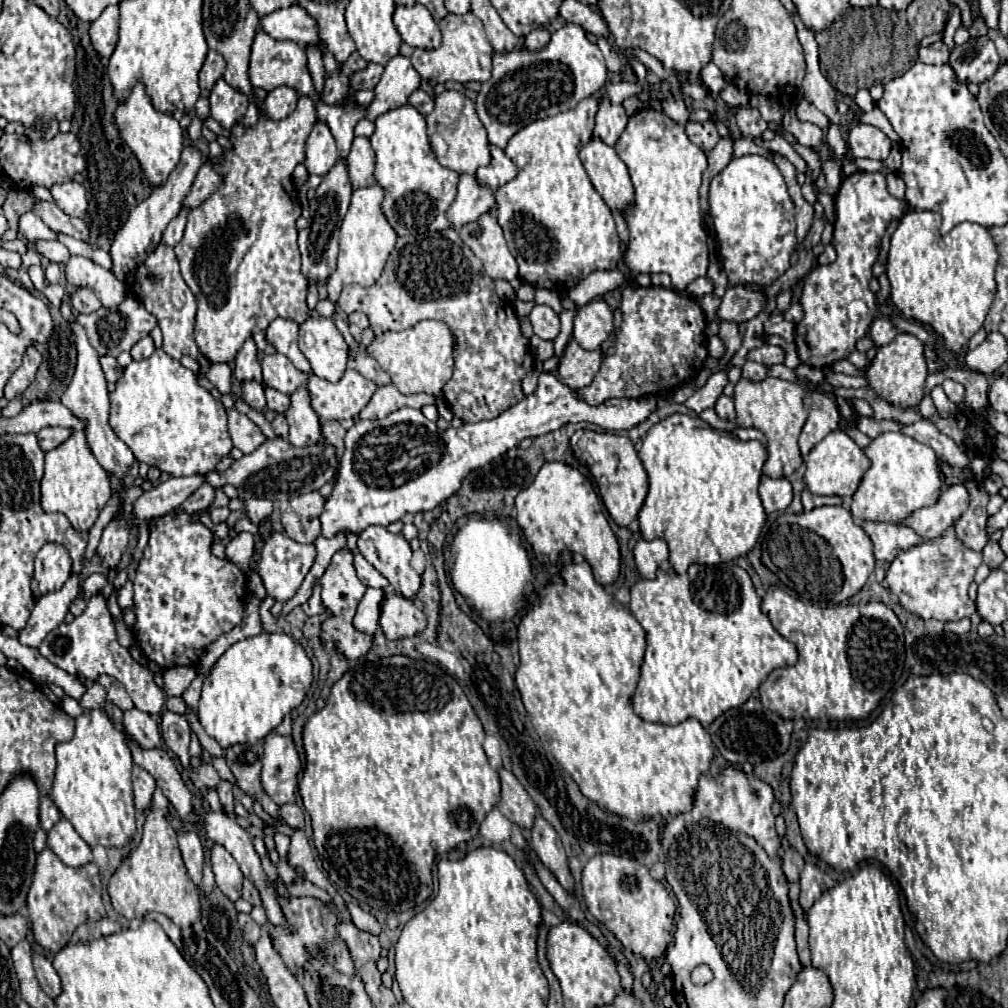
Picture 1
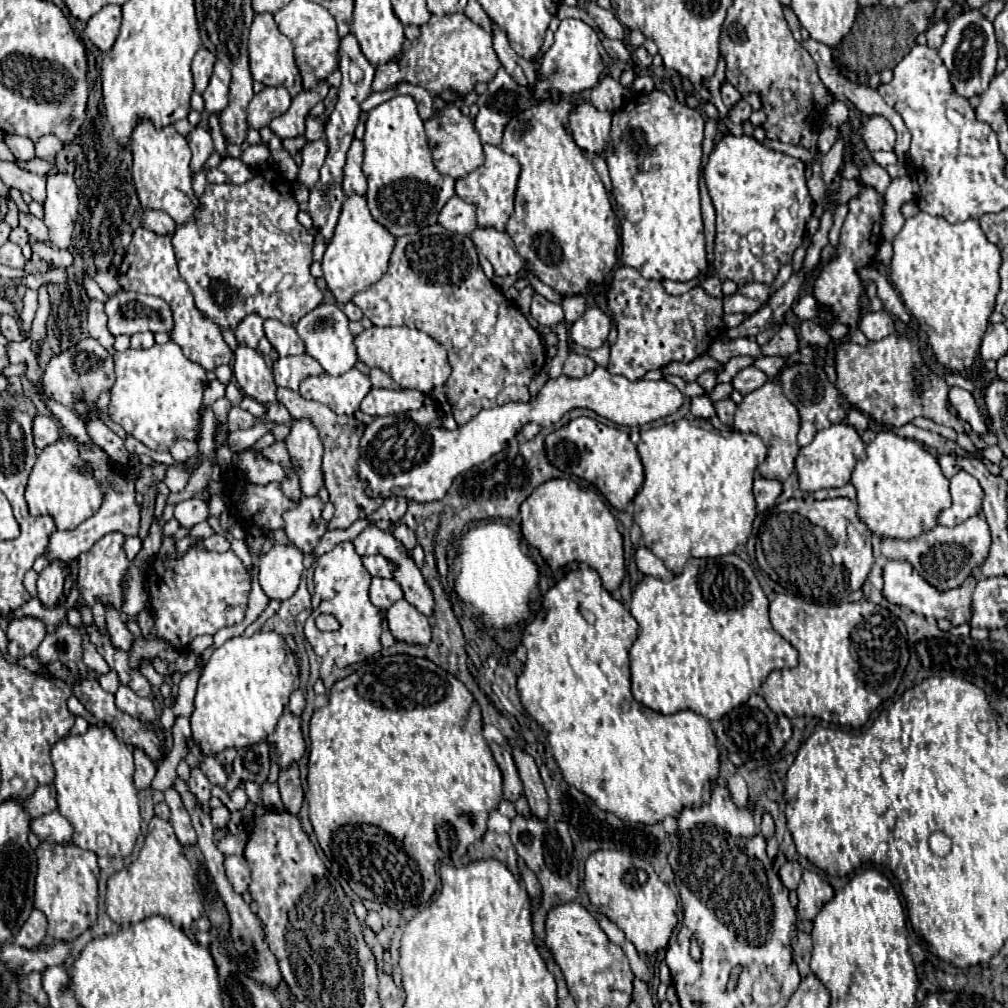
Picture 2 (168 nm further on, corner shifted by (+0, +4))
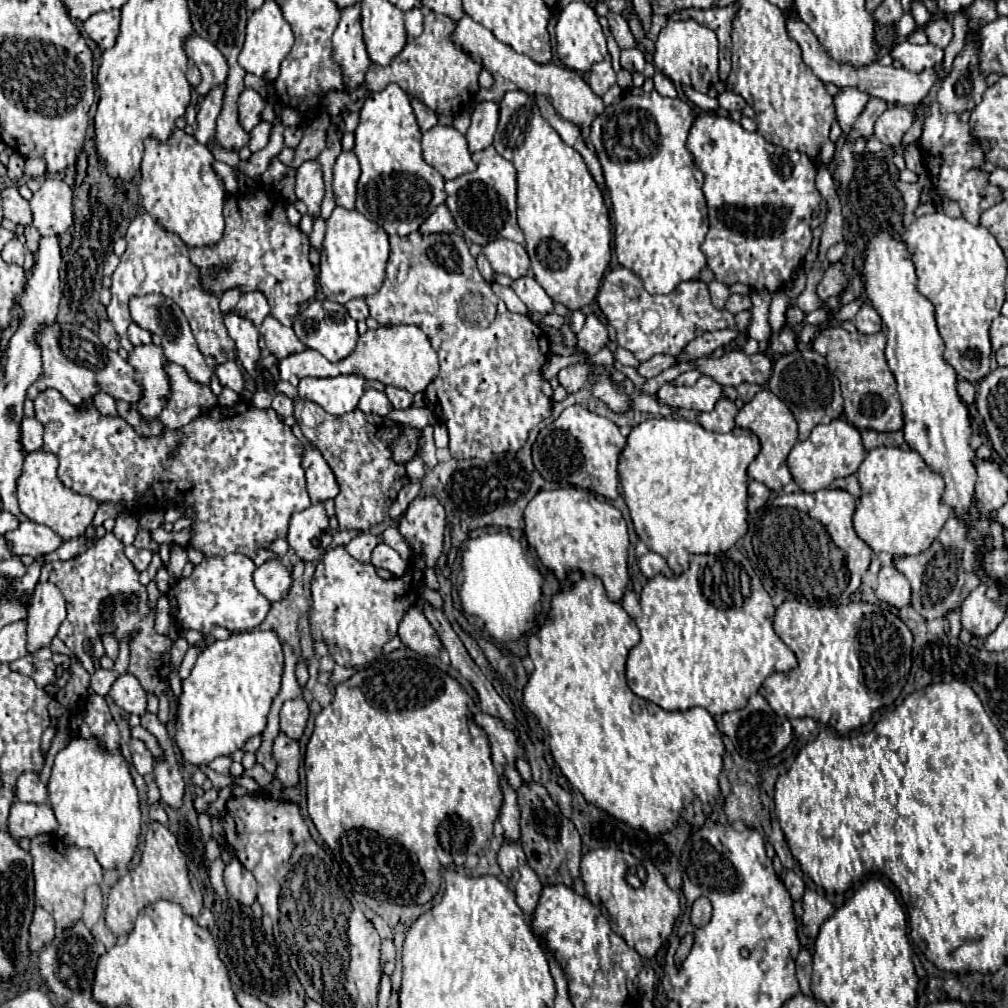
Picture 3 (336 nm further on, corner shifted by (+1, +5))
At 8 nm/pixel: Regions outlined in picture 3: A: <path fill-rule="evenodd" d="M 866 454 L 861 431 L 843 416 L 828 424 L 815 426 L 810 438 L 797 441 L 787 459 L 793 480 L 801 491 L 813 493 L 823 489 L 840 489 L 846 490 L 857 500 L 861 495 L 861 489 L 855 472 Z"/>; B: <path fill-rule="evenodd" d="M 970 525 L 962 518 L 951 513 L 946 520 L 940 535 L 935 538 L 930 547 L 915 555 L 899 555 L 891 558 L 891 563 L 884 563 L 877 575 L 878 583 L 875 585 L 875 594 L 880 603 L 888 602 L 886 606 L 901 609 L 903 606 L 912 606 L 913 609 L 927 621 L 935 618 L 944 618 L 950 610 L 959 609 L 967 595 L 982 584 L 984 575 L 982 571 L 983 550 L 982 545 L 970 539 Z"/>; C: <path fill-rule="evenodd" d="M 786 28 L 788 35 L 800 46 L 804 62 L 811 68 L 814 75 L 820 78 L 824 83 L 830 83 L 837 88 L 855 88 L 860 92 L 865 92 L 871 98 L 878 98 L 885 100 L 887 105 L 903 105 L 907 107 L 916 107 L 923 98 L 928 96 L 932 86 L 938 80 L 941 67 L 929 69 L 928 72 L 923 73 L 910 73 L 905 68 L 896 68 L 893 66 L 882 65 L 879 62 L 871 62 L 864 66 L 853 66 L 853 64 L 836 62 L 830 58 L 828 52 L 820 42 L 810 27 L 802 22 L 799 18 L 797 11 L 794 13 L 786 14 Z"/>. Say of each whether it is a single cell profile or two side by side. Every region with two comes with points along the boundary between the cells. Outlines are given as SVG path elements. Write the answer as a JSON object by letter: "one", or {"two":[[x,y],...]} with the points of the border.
{"A":{"two":[[854,475],[837,477],[827,488]]},"B":{"two":[[890,563],[909,582],[911,605]]},"C":"one"}

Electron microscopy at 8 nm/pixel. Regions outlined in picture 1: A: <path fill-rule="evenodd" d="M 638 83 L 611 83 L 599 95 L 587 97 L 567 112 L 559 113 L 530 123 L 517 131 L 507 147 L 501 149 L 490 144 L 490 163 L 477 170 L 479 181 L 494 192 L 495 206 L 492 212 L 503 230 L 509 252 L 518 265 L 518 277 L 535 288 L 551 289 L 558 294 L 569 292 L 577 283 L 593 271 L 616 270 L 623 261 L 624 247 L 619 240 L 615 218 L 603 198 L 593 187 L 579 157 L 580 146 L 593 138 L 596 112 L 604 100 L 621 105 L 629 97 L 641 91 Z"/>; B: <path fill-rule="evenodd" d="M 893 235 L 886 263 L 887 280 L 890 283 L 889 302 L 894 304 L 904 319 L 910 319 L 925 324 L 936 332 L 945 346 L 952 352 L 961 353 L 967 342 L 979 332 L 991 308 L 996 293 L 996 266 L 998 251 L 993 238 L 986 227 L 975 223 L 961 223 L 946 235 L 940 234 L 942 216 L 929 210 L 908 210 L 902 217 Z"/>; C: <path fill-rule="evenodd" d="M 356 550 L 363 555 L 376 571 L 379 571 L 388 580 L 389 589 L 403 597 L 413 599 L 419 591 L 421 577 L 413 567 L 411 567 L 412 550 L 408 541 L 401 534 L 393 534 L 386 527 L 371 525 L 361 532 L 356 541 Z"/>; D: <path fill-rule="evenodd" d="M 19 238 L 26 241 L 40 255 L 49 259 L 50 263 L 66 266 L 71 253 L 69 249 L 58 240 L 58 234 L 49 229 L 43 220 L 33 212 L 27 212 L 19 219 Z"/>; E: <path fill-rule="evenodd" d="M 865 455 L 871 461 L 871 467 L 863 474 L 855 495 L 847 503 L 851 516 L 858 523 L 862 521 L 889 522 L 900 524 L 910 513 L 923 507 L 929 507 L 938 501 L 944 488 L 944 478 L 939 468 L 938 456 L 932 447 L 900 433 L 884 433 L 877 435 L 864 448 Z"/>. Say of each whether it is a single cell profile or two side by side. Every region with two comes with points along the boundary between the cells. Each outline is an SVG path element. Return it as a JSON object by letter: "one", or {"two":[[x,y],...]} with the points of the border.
{"A":{"two":[[505,150],[504,153],[514,164],[517,171],[510,180],[499,186],[494,192]]},"B":"one","C":"one","D":{"two":[[57,240],[38,239],[34,246]]},"E":"one"}

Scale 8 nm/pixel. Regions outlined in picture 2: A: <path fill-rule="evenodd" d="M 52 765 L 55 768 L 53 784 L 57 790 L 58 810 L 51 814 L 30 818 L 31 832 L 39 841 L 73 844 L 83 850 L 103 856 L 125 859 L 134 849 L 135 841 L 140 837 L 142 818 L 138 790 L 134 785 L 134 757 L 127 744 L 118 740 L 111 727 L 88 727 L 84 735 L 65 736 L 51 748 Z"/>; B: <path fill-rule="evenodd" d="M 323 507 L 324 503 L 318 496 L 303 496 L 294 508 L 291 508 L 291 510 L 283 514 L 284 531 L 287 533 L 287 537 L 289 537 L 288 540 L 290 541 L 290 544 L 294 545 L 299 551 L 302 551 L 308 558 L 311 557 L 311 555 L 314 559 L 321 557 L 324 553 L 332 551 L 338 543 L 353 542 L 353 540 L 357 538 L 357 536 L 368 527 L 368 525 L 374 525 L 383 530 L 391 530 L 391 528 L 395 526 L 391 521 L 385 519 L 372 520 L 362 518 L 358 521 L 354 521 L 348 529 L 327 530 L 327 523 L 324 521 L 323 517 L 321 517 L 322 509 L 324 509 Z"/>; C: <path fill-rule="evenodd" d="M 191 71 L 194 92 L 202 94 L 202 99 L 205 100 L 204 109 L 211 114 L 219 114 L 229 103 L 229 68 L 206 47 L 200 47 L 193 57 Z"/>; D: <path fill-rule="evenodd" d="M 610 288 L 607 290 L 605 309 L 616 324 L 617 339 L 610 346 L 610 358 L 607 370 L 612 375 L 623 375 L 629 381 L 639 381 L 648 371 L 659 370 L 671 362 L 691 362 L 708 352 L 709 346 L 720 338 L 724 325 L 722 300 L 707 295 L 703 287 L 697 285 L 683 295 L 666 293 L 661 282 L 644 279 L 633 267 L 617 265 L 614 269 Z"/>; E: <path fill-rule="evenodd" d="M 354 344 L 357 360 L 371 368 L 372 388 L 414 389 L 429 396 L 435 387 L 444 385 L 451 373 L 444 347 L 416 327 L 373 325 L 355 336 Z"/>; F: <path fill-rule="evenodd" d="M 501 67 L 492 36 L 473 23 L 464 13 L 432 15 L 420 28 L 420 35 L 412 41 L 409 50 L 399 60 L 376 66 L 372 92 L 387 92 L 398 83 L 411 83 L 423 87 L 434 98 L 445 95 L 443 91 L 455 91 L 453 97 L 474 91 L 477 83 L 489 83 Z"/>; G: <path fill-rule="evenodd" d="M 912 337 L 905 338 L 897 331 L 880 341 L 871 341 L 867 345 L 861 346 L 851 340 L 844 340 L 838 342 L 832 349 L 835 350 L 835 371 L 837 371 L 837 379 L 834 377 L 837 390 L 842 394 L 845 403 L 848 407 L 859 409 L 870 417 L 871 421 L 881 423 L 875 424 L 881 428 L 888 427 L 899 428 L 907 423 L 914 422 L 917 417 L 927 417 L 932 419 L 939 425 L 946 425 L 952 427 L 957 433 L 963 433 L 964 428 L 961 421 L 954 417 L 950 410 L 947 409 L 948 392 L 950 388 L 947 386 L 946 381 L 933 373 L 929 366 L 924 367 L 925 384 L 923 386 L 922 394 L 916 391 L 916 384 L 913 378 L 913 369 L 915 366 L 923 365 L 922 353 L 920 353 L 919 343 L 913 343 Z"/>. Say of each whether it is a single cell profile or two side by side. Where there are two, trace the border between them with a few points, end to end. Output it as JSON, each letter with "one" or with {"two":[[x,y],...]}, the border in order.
{"A":{"two":[[58,810],[72,828],[70,837],[72,843]]},"B":{"two":[[327,530],[320,537],[313,549],[312,555]]},"C":{"two":[[216,59],[210,76],[202,93]]},"D":"one","E":{"two":[[371,368],[380,368],[401,387]]},"F":"one","G":"one"}

